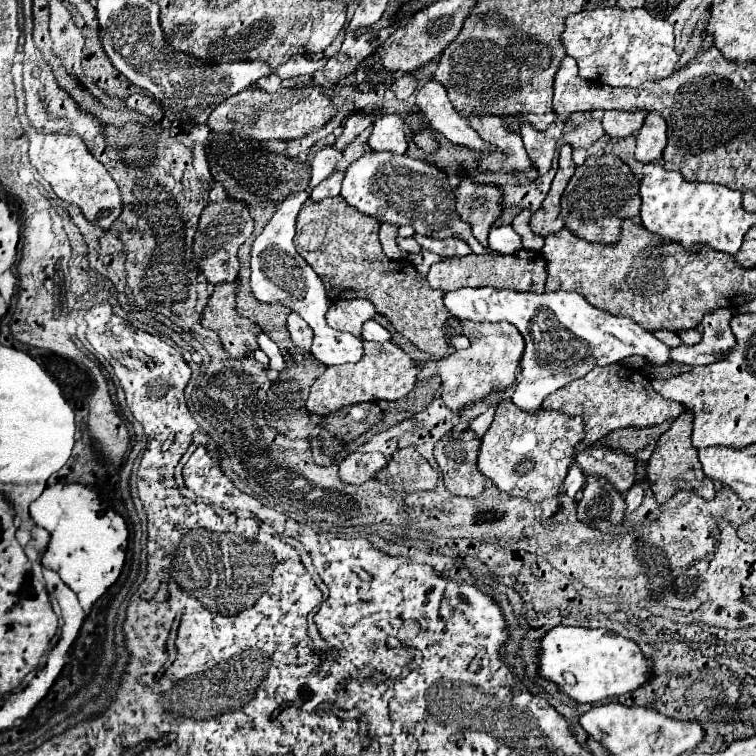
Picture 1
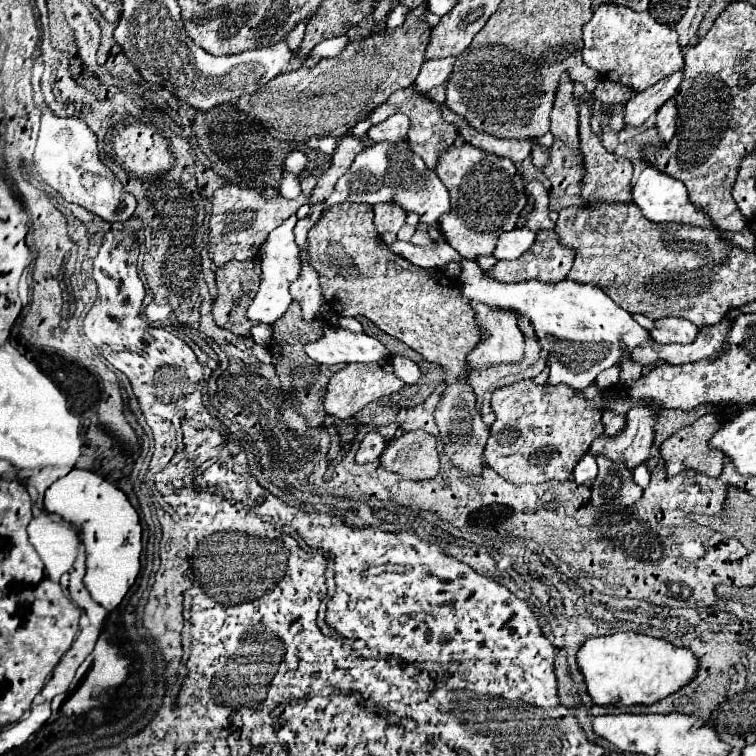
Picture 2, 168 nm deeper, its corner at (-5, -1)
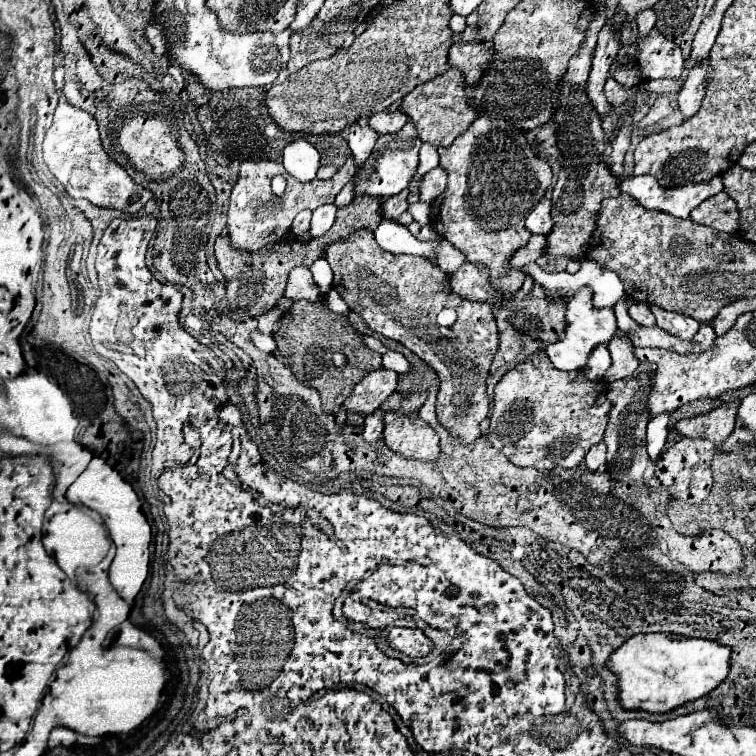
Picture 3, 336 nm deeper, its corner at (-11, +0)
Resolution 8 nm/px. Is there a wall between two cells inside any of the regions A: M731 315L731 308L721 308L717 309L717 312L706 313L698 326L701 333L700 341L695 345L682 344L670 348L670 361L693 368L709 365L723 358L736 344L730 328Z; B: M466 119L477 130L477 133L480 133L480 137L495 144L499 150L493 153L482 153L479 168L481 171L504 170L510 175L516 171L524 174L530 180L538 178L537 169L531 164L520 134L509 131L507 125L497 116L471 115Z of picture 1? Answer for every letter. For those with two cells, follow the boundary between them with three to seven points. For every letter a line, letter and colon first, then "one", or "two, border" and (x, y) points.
A: one
B: one

